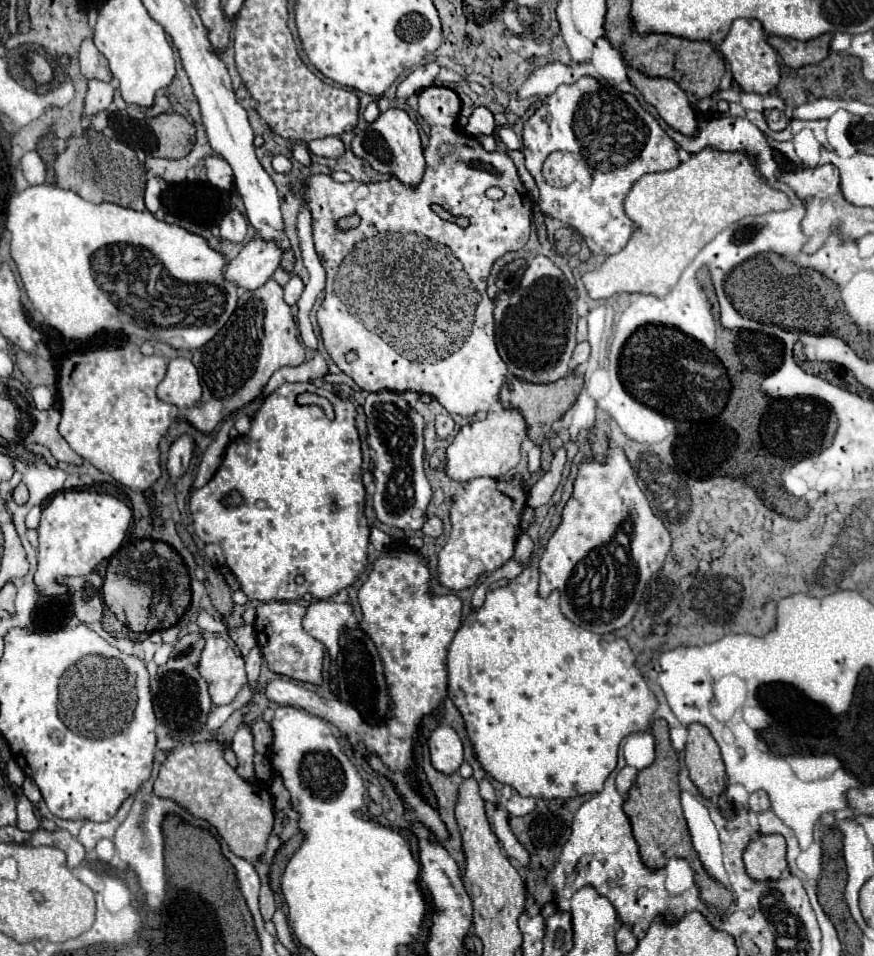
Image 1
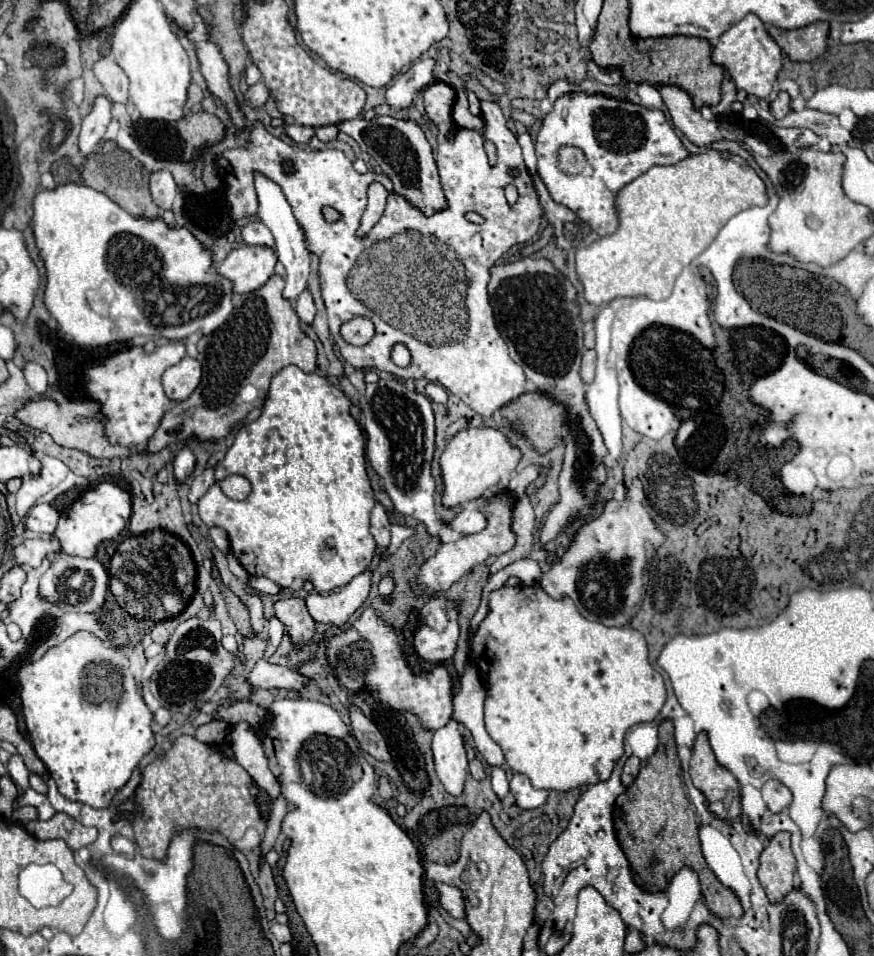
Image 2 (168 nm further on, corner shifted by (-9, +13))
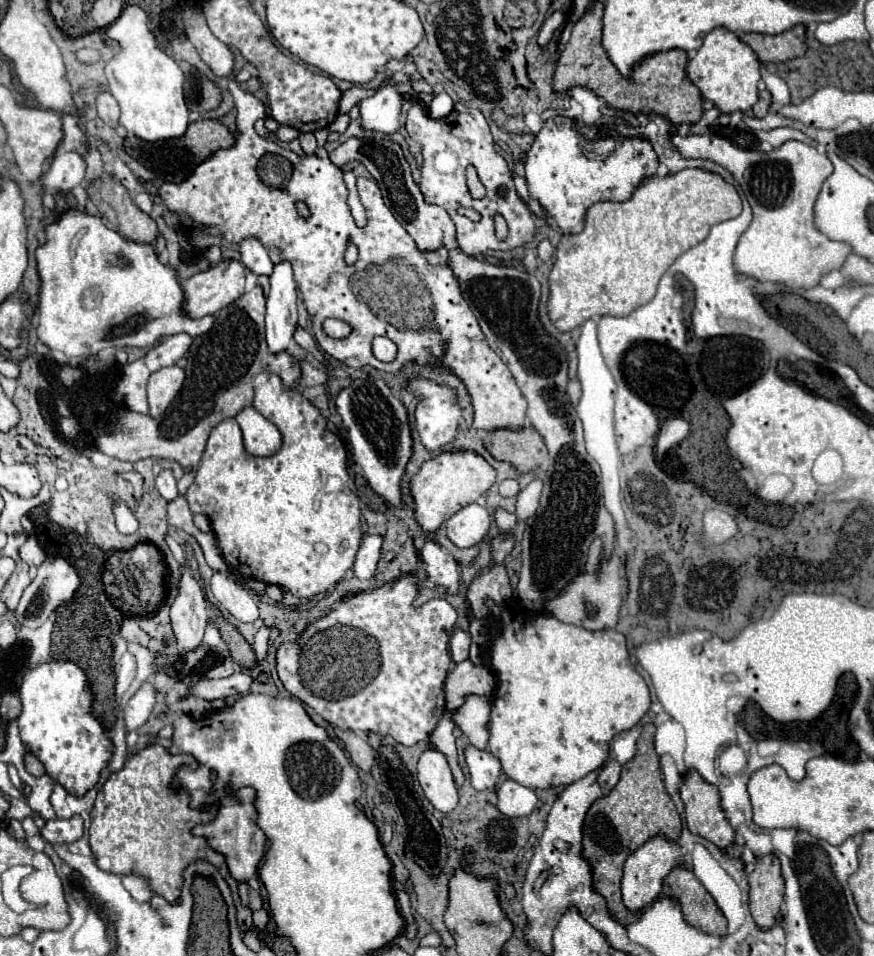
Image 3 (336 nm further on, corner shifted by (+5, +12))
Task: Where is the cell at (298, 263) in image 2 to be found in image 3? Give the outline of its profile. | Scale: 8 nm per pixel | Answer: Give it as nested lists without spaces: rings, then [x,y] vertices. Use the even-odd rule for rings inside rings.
[[[279,263],[271,275],[271,291],[267,297],[267,345],[271,353],[289,349],[297,329],[297,285],[291,265]]]

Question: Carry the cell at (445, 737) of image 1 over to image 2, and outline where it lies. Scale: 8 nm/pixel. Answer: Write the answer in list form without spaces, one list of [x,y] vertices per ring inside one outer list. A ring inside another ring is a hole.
[[[449,720],[443,728],[435,730],[433,756],[437,776],[445,790],[453,796],[459,796],[467,778],[467,752],[457,720]]]

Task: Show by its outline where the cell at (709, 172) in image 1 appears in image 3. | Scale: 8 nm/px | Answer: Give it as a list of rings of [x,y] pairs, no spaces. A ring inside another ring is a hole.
[[[683,169],[665,177],[655,175],[645,179],[633,197],[623,203],[595,203],[585,213],[583,231],[579,235],[563,235],[557,245],[555,265],[549,273],[549,319],[561,333],[569,333],[595,315],[627,317],[633,309],[655,297],[661,275],[681,253],[701,243],[715,223],[733,219],[739,213],[741,199],[735,187],[703,169]]]

